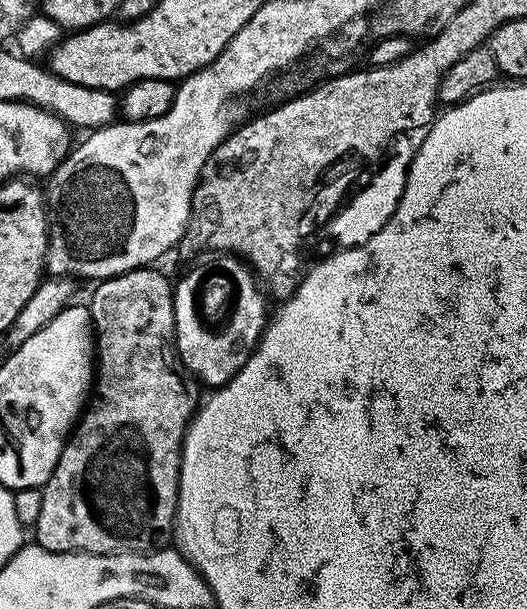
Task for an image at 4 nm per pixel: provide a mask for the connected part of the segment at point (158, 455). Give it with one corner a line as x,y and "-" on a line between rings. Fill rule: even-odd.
147,267
144,269
133,269
124,275
116,275
108,277
97,282
98,285
94,289
94,294
88,300
88,308
90,311
90,320
94,322
94,336
96,338
96,376
92,386
92,396
89,398
88,404
85,406
84,412
81,414
80,420
75,424
71,434
66,439
66,446
62,448
60,459
56,463
56,467
52,471
52,475
47,479
46,484
41,486
44,495
44,503
40,507
40,519
32,527
32,533
35,533
36,544
44,547
53,553
95,553
96,555
108,555
109,553
144,553
147,551
157,551
167,544
166,540
171,540
174,532
174,512
178,506
178,480
182,474
182,446
186,440
186,430
190,428
190,422
200,405
200,397
198,401
199,382
191,377
190,372
183,367
176,356
174,347
174,291
172,288
171,278
166,278
164,274
158,270
158,267

